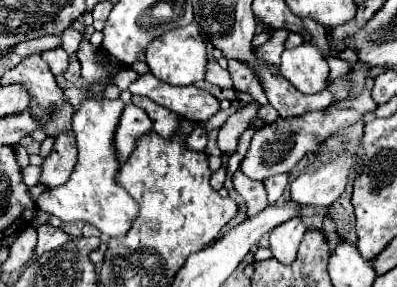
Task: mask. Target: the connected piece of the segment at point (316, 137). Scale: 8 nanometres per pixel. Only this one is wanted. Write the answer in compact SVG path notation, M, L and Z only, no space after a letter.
M370 77L366 81L362 93L356 99L344 99L344 101L338 101L338 103L330 105L324 111L312 111L304 117L292 117L288 121L278 119L272 125L264 125L258 133L254 133L250 149L244 157L244 165L240 165L244 175L250 177L250 179L262 181L262 179L278 175L278 173L288 173L308 151L316 151L322 141L326 141L328 137L332 137L336 133L340 133L342 129L348 129L354 123L362 121L364 113L376 111L376 107L378 107L370 97L372 85L374 85L374 77Z

